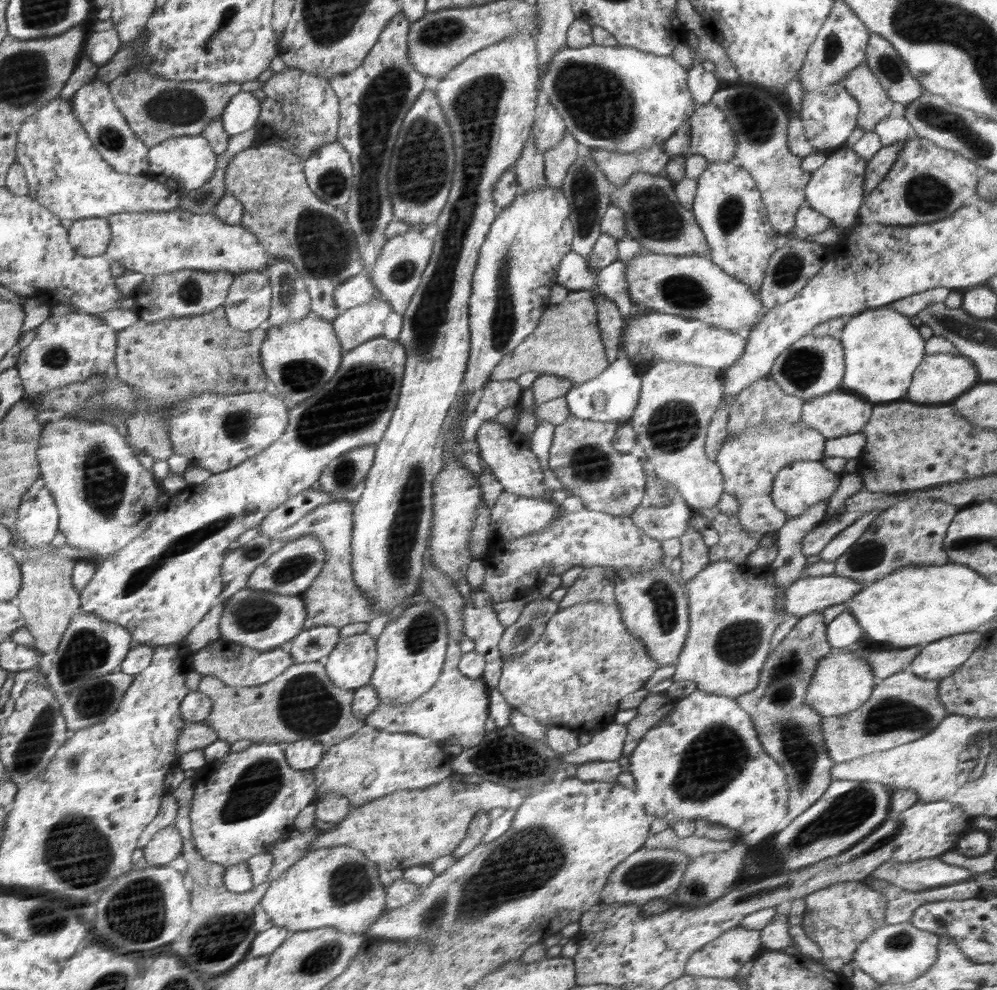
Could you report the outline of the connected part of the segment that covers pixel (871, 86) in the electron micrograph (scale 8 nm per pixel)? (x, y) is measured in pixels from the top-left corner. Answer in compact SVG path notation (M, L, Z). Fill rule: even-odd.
M864 61L846 77L846 88L856 101L860 102L859 126L864 133L874 131L874 126L886 118L897 105L884 91L879 78L873 74Z

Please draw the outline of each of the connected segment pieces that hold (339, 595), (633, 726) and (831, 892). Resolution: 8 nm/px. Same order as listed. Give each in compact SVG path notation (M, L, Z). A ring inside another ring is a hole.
M332 501L317 506L306 516L300 518L298 522L269 539L273 545L281 547L296 540L296 538L314 534L320 540L320 544L324 546L327 559L323 566L323 572L318 573L316 580L312 582L306 592L298 594L299 598L307 605L306 628L338 626L342 629L343 626L356 622L370 622L381 615L378 611L374 611L374 601L370 597L366 597L366 591L362 591L352 579L354 573L351 548L353 525L355 525L355 502Z
M666 693L648 694L646 699L636 707L638 711L636 717L626 723L628 734L623 744L622 754L624 756L629 757L634 752L647 729L665 718L665 715L674 707L675 701Z
M861 881L836 883L805 897L802 927L806 936L820 947L821 960L830 970L840 971L845 964L853 962L858 945L885 924L887 899Z

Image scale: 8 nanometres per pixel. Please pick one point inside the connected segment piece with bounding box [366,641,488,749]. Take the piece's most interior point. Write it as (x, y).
(454, 711)

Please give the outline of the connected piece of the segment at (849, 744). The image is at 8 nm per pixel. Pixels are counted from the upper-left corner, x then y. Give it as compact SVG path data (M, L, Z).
M901 670L878 682L870 699L860 708L842 716L823 717L820 728L828 755L839 763L918 740L931 733L946 716L947 708L939 700L939 681Z

